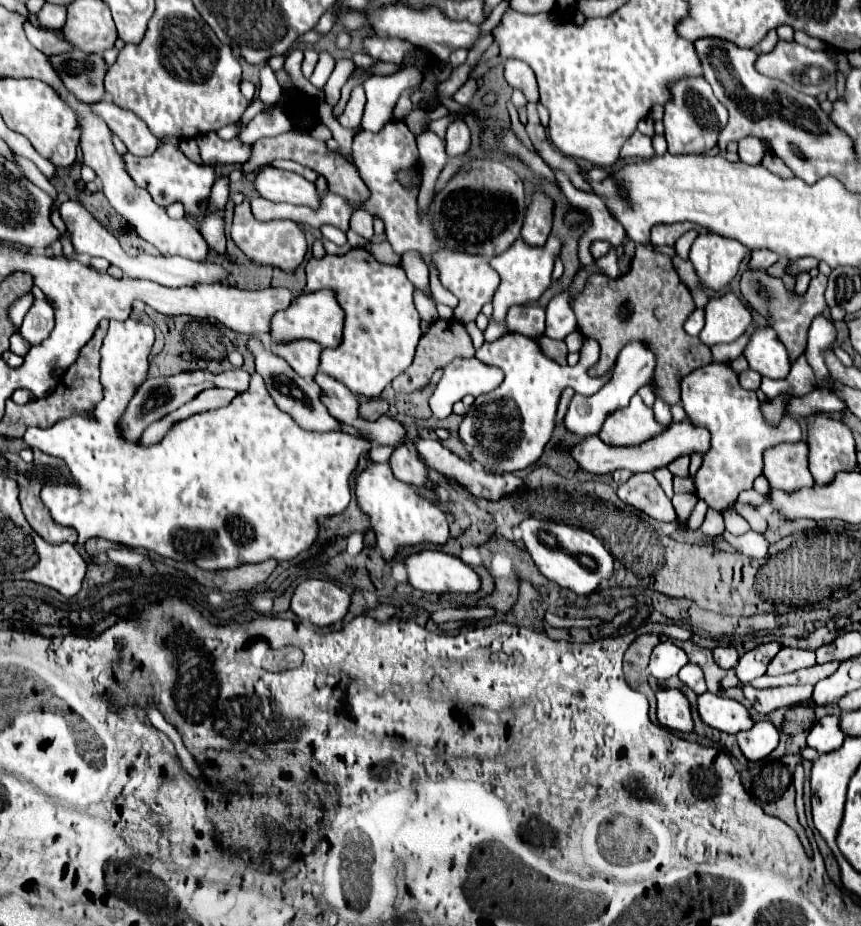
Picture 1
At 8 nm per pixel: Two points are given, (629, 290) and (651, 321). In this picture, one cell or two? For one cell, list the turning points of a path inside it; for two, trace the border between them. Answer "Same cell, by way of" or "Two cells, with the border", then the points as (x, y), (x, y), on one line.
Same cell, by way of (639, 306)

